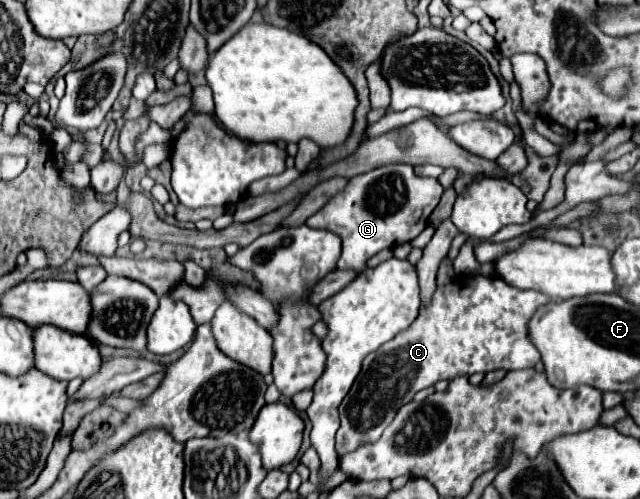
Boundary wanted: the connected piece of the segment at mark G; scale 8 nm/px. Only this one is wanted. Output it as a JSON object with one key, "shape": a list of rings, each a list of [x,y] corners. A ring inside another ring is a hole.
{"shape":[[[388,164],[348,180],[346,188],[334,194],[322,210],[312,214],[306,224],[310,228],[326,228],[342,238],[342,256],[338,268],[362,272],[366,260],[384,248],[414,240],[424,224],[420,222],[426,208],[428,216],[438,206],[444,188],[438,178],[422,178],[414,174],[410,164]]]}

